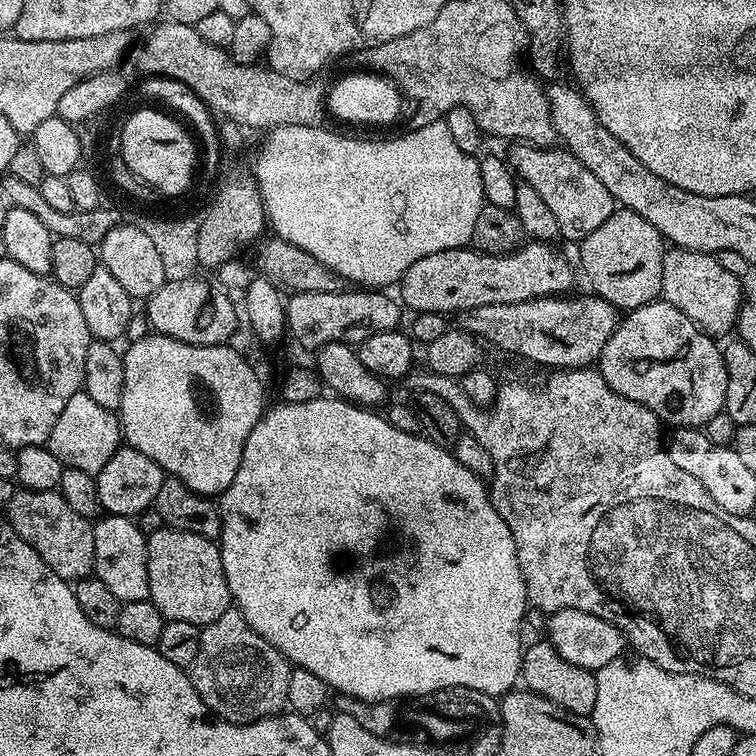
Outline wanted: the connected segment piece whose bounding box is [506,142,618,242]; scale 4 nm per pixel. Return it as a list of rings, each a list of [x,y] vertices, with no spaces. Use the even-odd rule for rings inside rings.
[[[516,142],[506,153],[506,160],[511,165],[512,171],[523,183],[534,186],[538,190],[538,195],[542,197],[542,202],[546,202],[546,207],[558,222],[558,230],[563,239],[579,242],[586,239],[610,214],[615,212],[618,205],[612,199],[610,190],[574,158],[574,154],[560,146],[549,146],[539,148],[533,144]],[[561,148],[561,149],[560,149]]]

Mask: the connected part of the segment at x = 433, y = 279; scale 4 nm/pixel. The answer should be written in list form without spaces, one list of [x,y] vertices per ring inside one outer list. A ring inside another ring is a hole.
[[[525,242],[514,252],[495,256],[482,252],[472,246],[442,250],[438,254],[426,254],[426,258],[418,258],[414,266],[406,270],[406,274],[398,282],[399,299],[405,309],[412,308],[413,313],[442,312],[445,314],[463,314],[471,308],[490,306],[494,302],[526,302],[537,300],[543,296],[563,296],[573,291],[572,283],[576,276],[572,273],[572,264],[548,242]]]

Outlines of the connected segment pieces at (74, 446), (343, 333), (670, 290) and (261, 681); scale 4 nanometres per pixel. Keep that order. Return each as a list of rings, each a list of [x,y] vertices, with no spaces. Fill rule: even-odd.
[[[83,390],[76,392],[70,402],[58,414],[58,422],[54,422],[54,430],[50,434],[46,447],[52,451],[54,458],[64,463],[66,468],[86,470],[97,473],[110,462],[112,455],[122,447],[122,433],[117,413],[106,406],[98,406],[90,394]]]
[[[352,288],[343,292],[293,292],[287,297],[284,313],[287,331],[299,346],[314,352],[322,345],[340,341],[353,346],[360,345],[371,332],[397,330],[401,327],[399,301],[382,290]]]
[[[675,246],[664,253],[662,262],[662,296],[686,318],[690,318],[702,331],[713,338],[727,337],[735,329],[740,316],[741,277],[730,274],[711,252],[695,252]],[[727,332],[729,332],[727,334]]]
[[[229,610],[214,622],[203,625],[198,642],[198,658],[194,658],[190,669],[194,690],[206,702],[206,706],[216,716],[229,720],[231,724],[249,724],[267,716],[279,716],[288,708],[288,691],[293,665],[258,630],[246,622],[241,612]]]

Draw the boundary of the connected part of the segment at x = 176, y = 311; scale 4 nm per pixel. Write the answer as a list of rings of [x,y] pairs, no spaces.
[[[189,278],[187,280],[167,280],[165,279],[163,286],[159,288],[159,290],[154,293],[153,296],[147,297],[146,304],[148,304],[148,308],[146,307],[146,315],[148,318],[148,327],[151,329],[153,333],[169,336],[170,338],[174,338],[175,340],[181,340],[182,342],[186,342],[187,344],[197,344],[198,346],[214,346],[215,344],[228,344],[231,341],[231,336],[236,332],[236,312],[238,316],[238,308],[235,303],[232,302],[231,298],[227,296],[219,284],[213,282],[211,279],[208,280],[195,280],[195,278]]]

